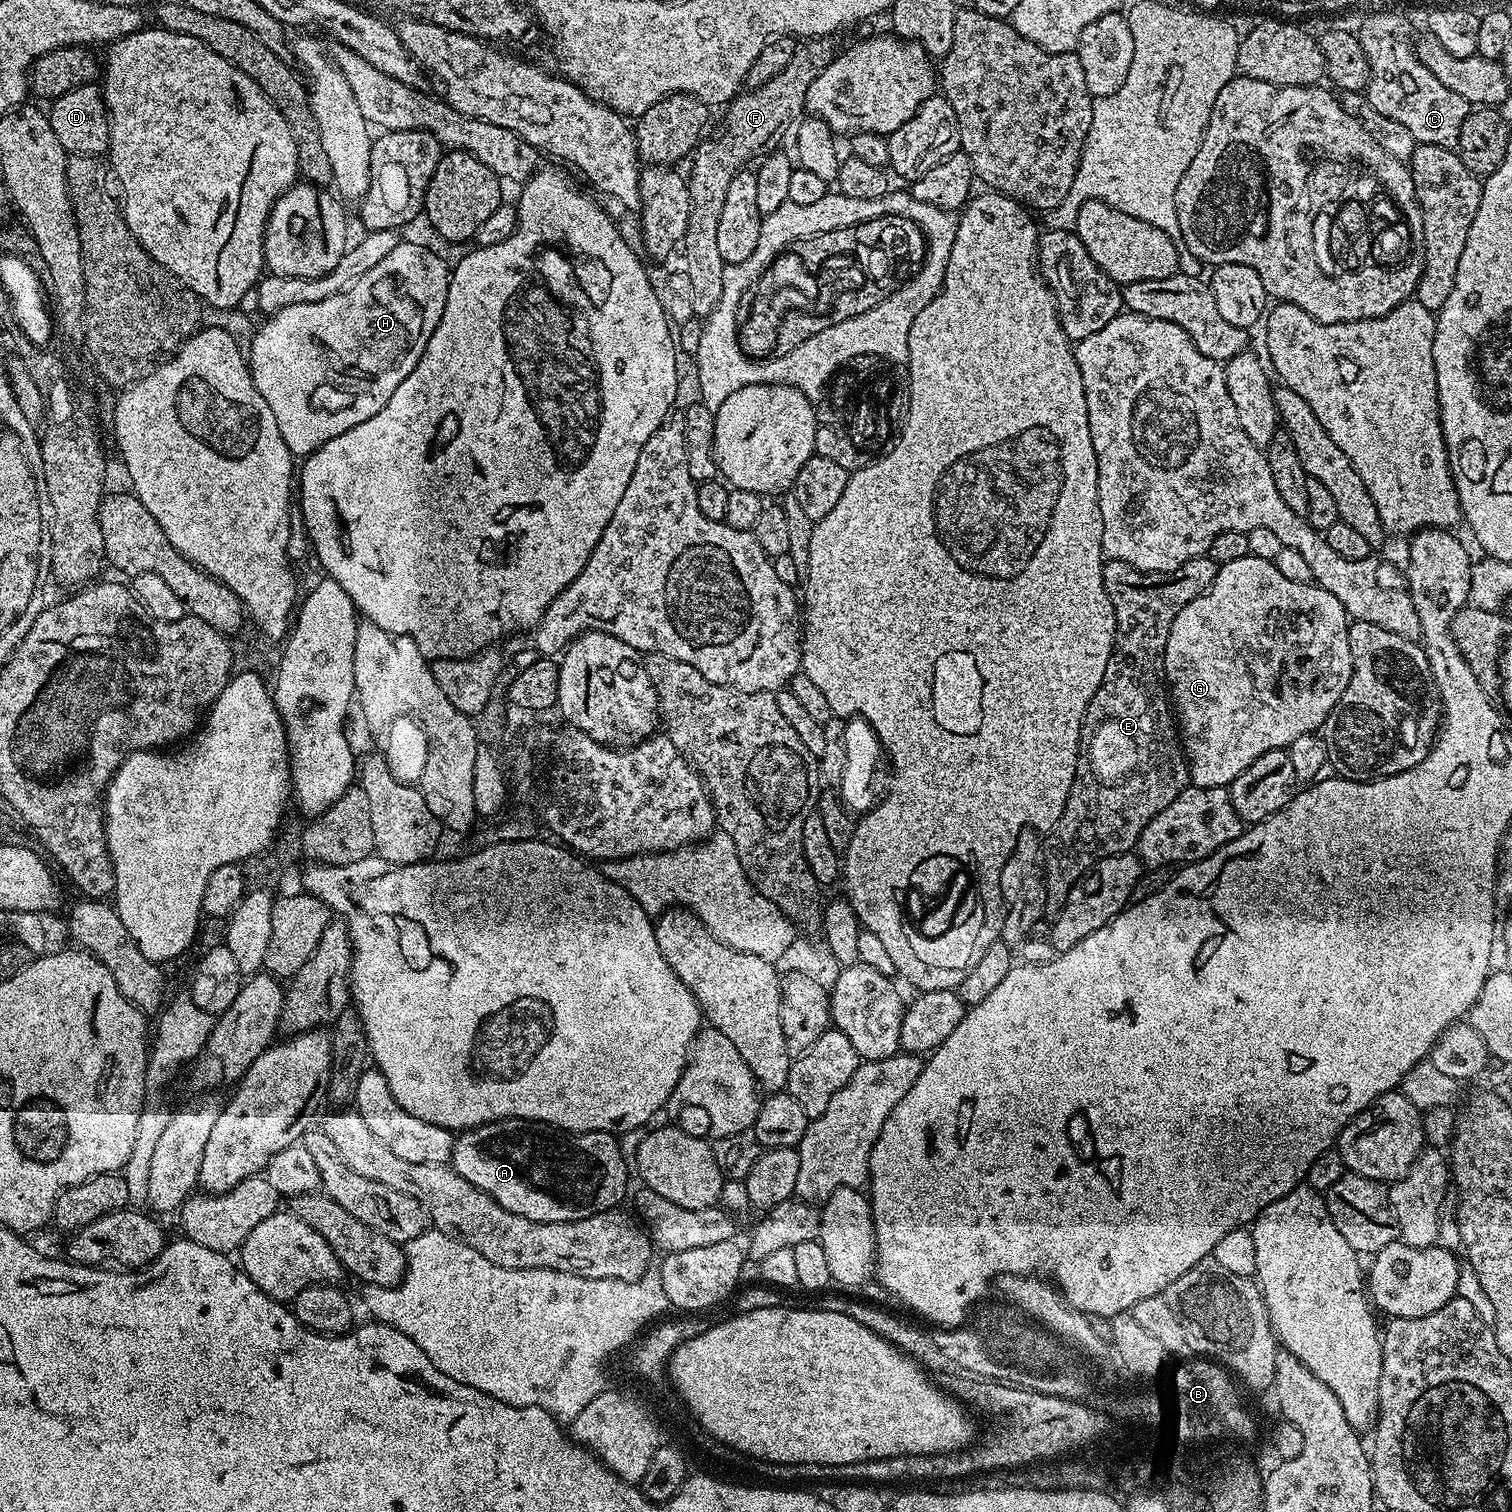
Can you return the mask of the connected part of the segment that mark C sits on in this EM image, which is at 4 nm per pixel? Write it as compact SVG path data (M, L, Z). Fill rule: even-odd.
M1392 48L1375 69L1368 82L1366 95L1370 106L1378 110L1378 114L1386 114L1386 118L1394 118L1394 122L1406 126L1410 134L1414 134L1417 144L1442 146L1455 149L1460 142L1462 122L1466 122L1470 106L1466 98L1454 94L1447 86L1442 86L1438 78L1417 58L1415 51L1408 48Z

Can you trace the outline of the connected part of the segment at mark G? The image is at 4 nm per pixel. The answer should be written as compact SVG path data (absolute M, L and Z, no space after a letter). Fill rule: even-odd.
M1257 556L1238 558L1238 562L1226 562L1216 569L1214 582L1194 602L1182 606L1176 612L1174 626L1170 626L1170 638L1166 638L1164 651L1164 679L1170 689L1170 700L1174 705L1174 716L1178 721L1178 735L1182 741L1184 755L1188 762L1189 781L1197 788L1223 788L1232 783L1246 766L1250 766L1259 756L1275 748L1288 749L1294 738L1302 738L1302 734L1323 729L1324 720L1334 710L1336 703L1342 698L1352 673L1352 655L1350 654L1350 638L1348 611L1330 594L1330 590L1315 583L1303 584L1290 582L1285 578L1275 563Z

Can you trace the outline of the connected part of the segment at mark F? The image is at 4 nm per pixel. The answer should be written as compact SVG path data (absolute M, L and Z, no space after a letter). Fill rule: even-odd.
M812 38L805 48L797 47L792 60L782 74L770 78L761 88L739 93L727 105L724 129L713 140L701 139L691 157L692 176L687 177L690 194L690 222L682 241L684 264L682 271L694 289L694 317L706 318L718 306L722 298L722 278L725 262L718 250L718 222L722 218L722 205L726 203L726 189L730 178L745 167L747 160L755 161L761 154L775 149L784 135L793 131L794 125L805 115L806 94L810 82L828 65L834 55L833 41L828 38Z

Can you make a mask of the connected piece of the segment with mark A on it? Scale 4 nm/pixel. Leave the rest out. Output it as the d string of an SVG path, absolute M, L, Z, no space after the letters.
M509 1118L507 1120L496 1120L493 1124L483 1124L471 1130L464 1130L455 1137L452 1145L452 1159L450 1167L452 1171L457 1172L462 1178L466 1178L466 1182L470 1182L474 1186L478 1186L478 1190L482 1190L490 1198L494 1198L494 1202L498 1202L498 1206L502 1206L506 1210L510 1210L510 1214L522 1214L522 1218L530 1218L536 1224L549 1224L550 1222L574 1222L582 1218L590 1218L599 1212L610 1212L617 1207L616 1204L624 1196L624 1191L628 1188L628 1168L630 1172L630 1164L624 1161L624 1156L620 1153L620 1144L615 1135L611 1132L581 1132L572 1134L563 1130L553 1130L551 1127L535 1123L531 1120L518 1120Z

